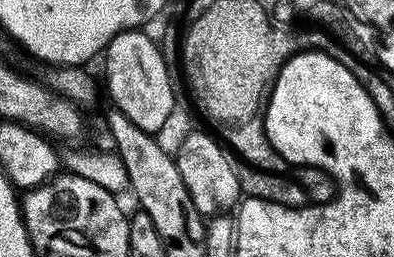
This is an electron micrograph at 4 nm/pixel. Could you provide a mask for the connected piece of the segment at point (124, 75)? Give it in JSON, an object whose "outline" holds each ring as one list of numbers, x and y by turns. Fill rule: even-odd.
{"outline":[[128,29,111,39,103,51,104,57,105,81,109,84,110,99,117,104,118,114,131,119,131,123,145,133,156,135,175,102,160,44,156,40,153,42,145,31]]}

